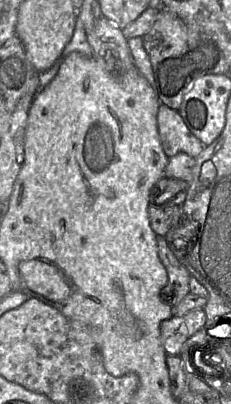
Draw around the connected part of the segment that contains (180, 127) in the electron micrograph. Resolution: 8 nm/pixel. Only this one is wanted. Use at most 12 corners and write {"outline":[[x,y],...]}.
{"outline":[[160,105],[157,126],[170,158],[205,146],[178,110]]}

